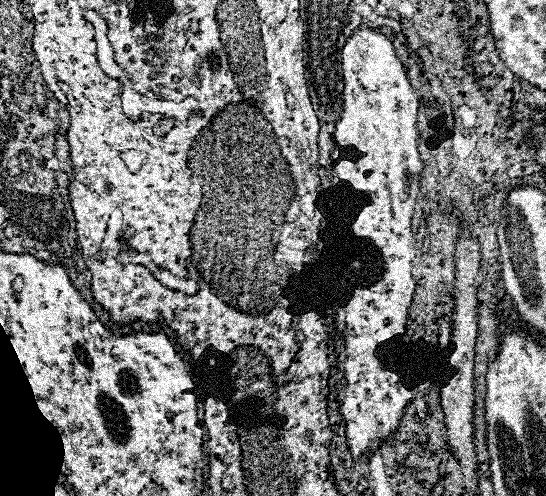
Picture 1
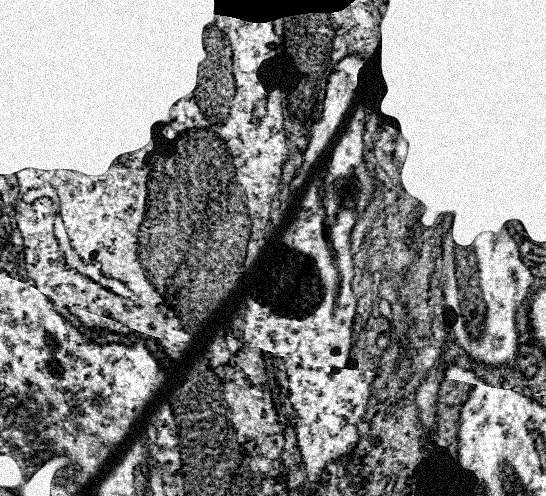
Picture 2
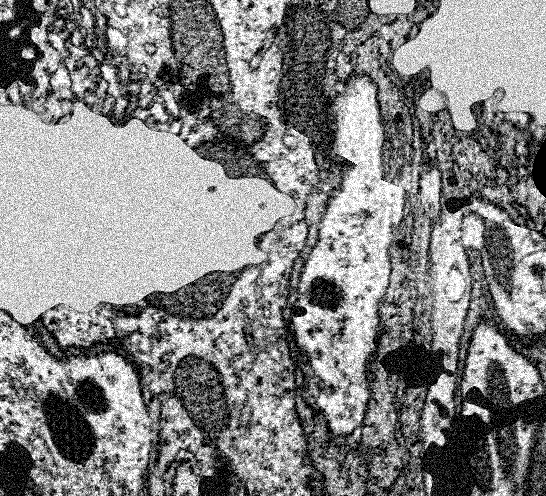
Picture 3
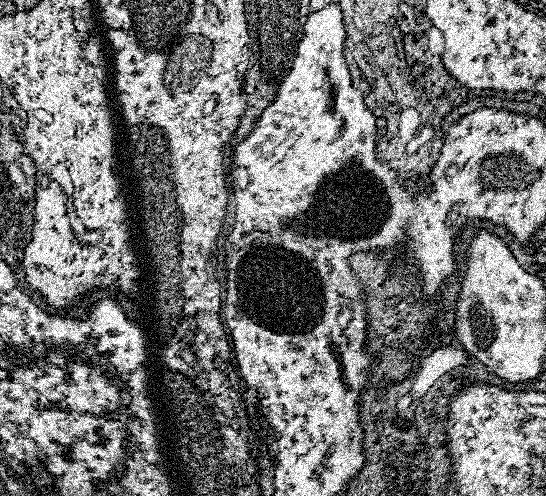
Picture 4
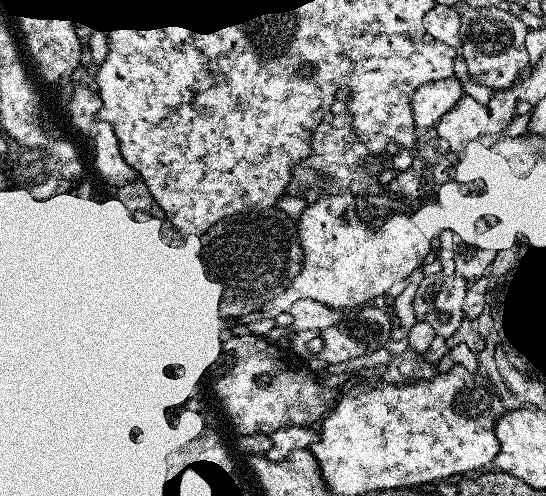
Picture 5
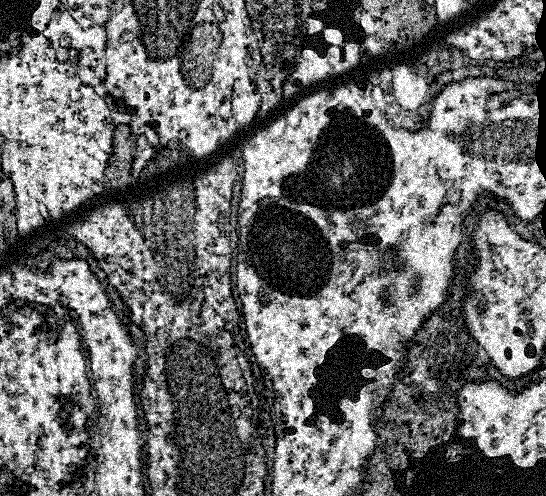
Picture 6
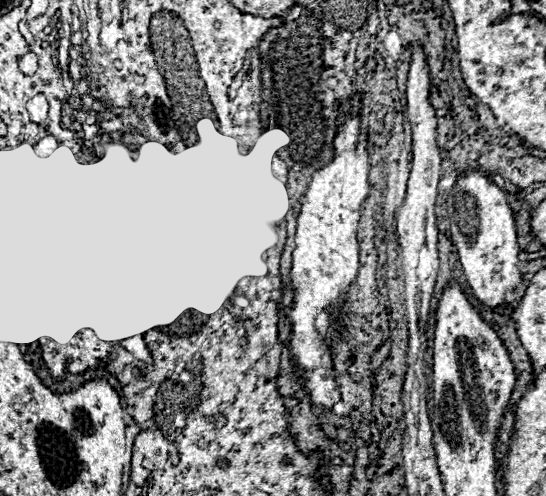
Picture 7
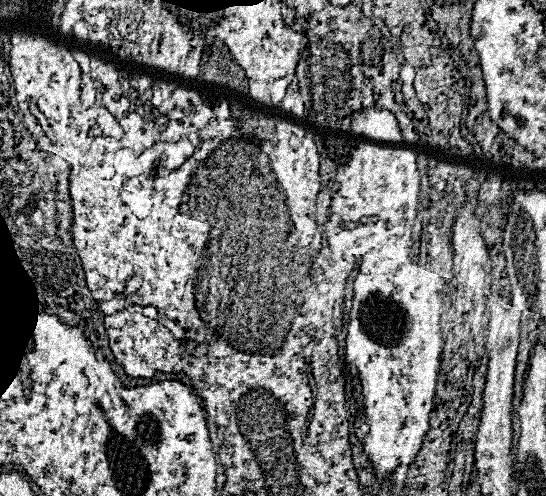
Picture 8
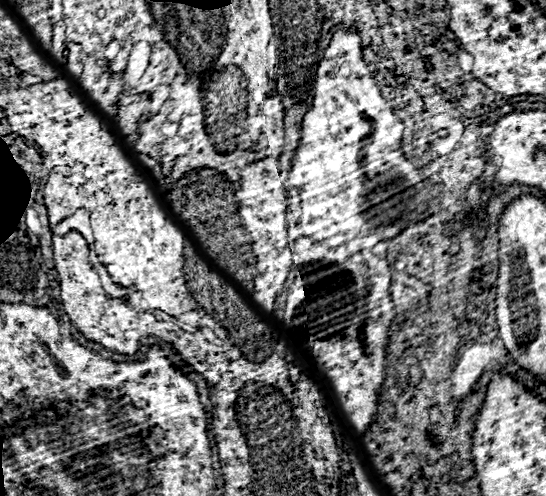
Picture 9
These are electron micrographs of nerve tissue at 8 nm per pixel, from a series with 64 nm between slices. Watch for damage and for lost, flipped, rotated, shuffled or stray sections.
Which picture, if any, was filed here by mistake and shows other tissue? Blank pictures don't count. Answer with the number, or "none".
5

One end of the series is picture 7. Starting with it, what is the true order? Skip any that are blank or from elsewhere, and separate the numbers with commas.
7, 3, 8, 1, 2, 9, 4, 6

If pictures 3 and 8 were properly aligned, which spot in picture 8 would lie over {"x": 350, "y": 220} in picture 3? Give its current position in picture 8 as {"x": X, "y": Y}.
{"x": 359, "y": 226}

